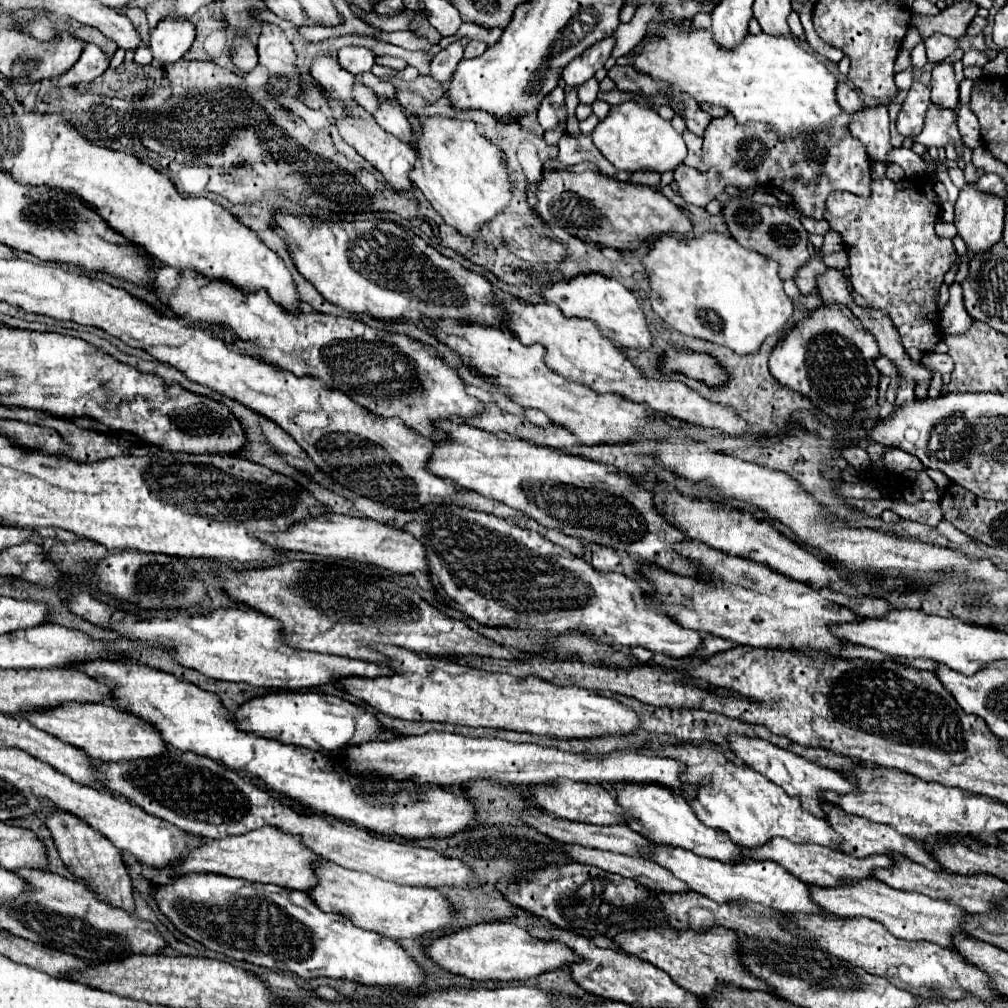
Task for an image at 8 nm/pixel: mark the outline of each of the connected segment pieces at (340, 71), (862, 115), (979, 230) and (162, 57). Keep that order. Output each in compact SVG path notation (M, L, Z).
M324 54L318 56L312 62L312 76L324 86L324 90L342 106L348 106L348 102L356 102L352 96L352 88L356 78L350 76L350 72L346 72L336 56L332 54Z
M886 106L866 108L866 112L858 112L858 116L854 116L854 124L850 124L850 134L864 144L866 154L872 162L890 166L888 154L894 146L890 144Z
M968 184L960 190L954 206L954 226L972 254L982 254L1002 240L1004 204L1006 200L998 196L986 196L978 192L974 184Z
M174 16L160 20L150 34L152 58L158 60L160 66L180 60L190 50L194 34L194 24L188 20L174 20Z

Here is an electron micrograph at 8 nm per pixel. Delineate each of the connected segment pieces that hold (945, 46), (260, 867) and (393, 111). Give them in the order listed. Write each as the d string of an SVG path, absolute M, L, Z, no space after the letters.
M936 32L936 34L928 36L928 38L924 38L924 46L926 46L928 62L936 64L936 62L942 62L946 56L950 56L958 48L958 42Z
M264 826L260 830L242 834L242 836L230 836L222 840L206 840L202 848L196 848L186 856L182 864L182 872L214 872L224 874L230 878L242 878L248 882L268 882L278 884L282 888L290 890L302 890L310 892L318 884L318 876L314 872L314 864L324 860L322 856L314 854L300 836L288 834L274 826Z
M380 98L380 108L374 112L374 118L382 130L386 130L388 134L396 136L398 140L402 140L410 146L416 146L414 132L412 132L408 120L404 118L404 110L398 104L392 104L392 102Z

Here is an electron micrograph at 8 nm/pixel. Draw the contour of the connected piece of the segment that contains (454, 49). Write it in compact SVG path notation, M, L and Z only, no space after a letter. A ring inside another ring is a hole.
M456 40L456 42L452 42L450 46L446 46L444 50L440 50L432 58L432 62L430 62L430 76L436 82L444 84L446 80L450 80L450 76L454 74L458 62L462 60L462 52L464 52L466 44L468 44L468 40Z

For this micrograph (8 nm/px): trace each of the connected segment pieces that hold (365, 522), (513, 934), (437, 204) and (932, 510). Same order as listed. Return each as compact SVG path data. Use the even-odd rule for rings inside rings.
M326 514L318 520L306 520L306 524L296 524L294 528L290 528L290 532L282 532L282 536L266 536L266 540L270 540L270 544L278 544L278 548L358 560L364 564L386 568L396 574L430 574L430 568L426 564L426 550L410 532L368 518Z
M488 922L476 924L472 928L458 930L454 934L432 940L428 954L434 962L438 962L448 972L472 978L472 980L530 980L544 972L552 972L582 958L558 940L538 940L524 926L514 922Z
M420 118L420 126L422 126L422 132L416 134L418 136L418 148L416 148L418 164L414 164L412 182L416 184L416 188L422 190L422 194L438 210L438 214L444 218L448 226L456 228L462 236L470 240L482 238L482 228L500 212L504 212L512 200L514 178L506 166L504 152L498 146L494 146L490 140L480 136L472 120Z
M880 500L880 508L886 510L894 510L900 518L906 518L906 520L914 520L914 522L922 522L922 524L928 524L928 526L936 526L938 522L942 522L942 508L938 502L926 502L926 500L920 500L916 504L908 504L904 500Z

